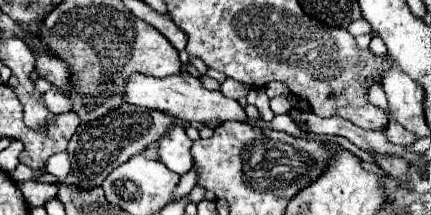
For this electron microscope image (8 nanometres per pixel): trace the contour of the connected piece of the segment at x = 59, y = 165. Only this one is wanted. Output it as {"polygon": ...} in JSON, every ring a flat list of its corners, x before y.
{"polygon":[[65,151,51,155,51,159,47,161,47,167,41,169,39,173,51,173,51,175,55,175,57,179,63,181,67,175,71,175,71,161,69,161,69,155,67,155]]}

